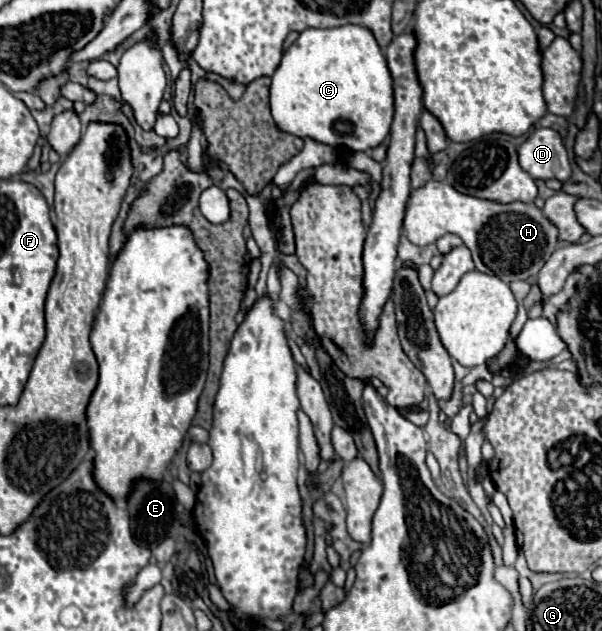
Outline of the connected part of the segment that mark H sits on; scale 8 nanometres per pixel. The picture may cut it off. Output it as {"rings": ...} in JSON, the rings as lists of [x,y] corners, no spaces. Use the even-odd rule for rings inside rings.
{"rings":[[[428,181],[424,187],[414,189],[408,199],[404,215],[404,235],[414,245],[434,243],[446,233],[462,237],[466,247],[472,251],[476,269],[502,279],[504,283],[520,281],[538,275],[546,259],[556,251],[558,231],[544,217],[534,203],[494,203],[470,195],[458,193],[454,187],[442,181]]]}

